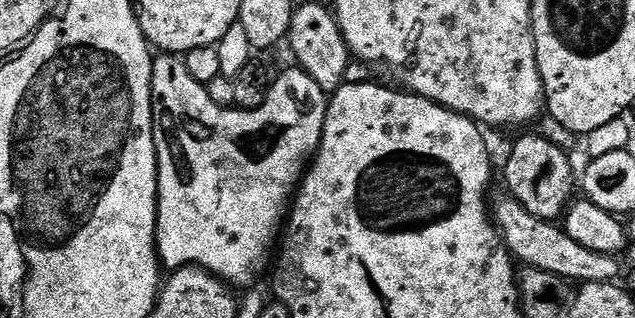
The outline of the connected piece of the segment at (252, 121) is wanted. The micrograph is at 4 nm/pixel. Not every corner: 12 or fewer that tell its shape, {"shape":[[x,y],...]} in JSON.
{"shape":[[154,55],[155,246],[232,287],[268,269],[319,151],[303,70],[224,108]]}

